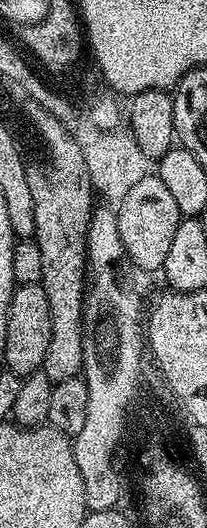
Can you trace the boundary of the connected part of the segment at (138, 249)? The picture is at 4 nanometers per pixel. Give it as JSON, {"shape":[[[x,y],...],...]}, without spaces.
{"shape":[[[150,172],[125,191],[118,202],[117,228],[121,228],[121,244],[125,244],[130,265],[158,271],[165,264],[165,255],[169,253],[181,217],[169,188],[165,188],[159,177]]]}

